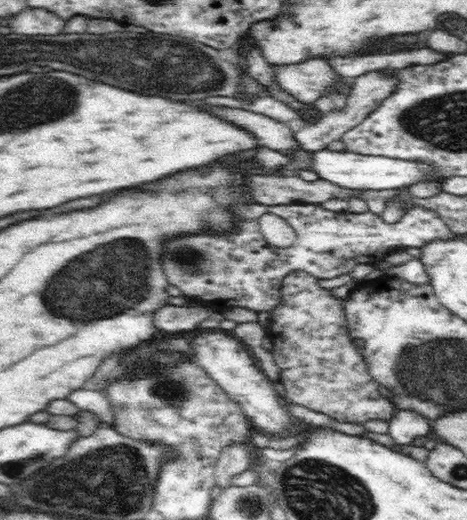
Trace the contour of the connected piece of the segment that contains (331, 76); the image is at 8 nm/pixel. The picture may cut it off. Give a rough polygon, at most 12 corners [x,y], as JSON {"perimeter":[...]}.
{"perimeter":[[324,59],[274,66],[274,83],[299,103],[338,92],[352,80]]}

